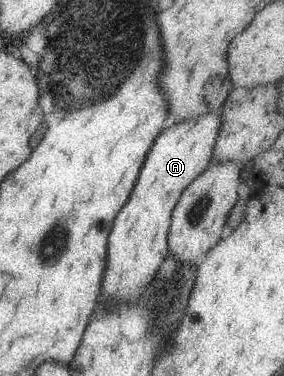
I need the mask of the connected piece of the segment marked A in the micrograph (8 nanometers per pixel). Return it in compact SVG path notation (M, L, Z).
M219 111L191 116L189 120L180 121L177 125L163 130L149 148L145 162L143 162L135 187L129 201L115 216L111 233L107 240L106 268L103 272L100 302L113 300L137 300L145 288L153 282L153 274L161 268L165 256L168 254L168 229L171 225L171 214L177 206L181 192L209 168L213 160L214 147L221 128L221 114Z

